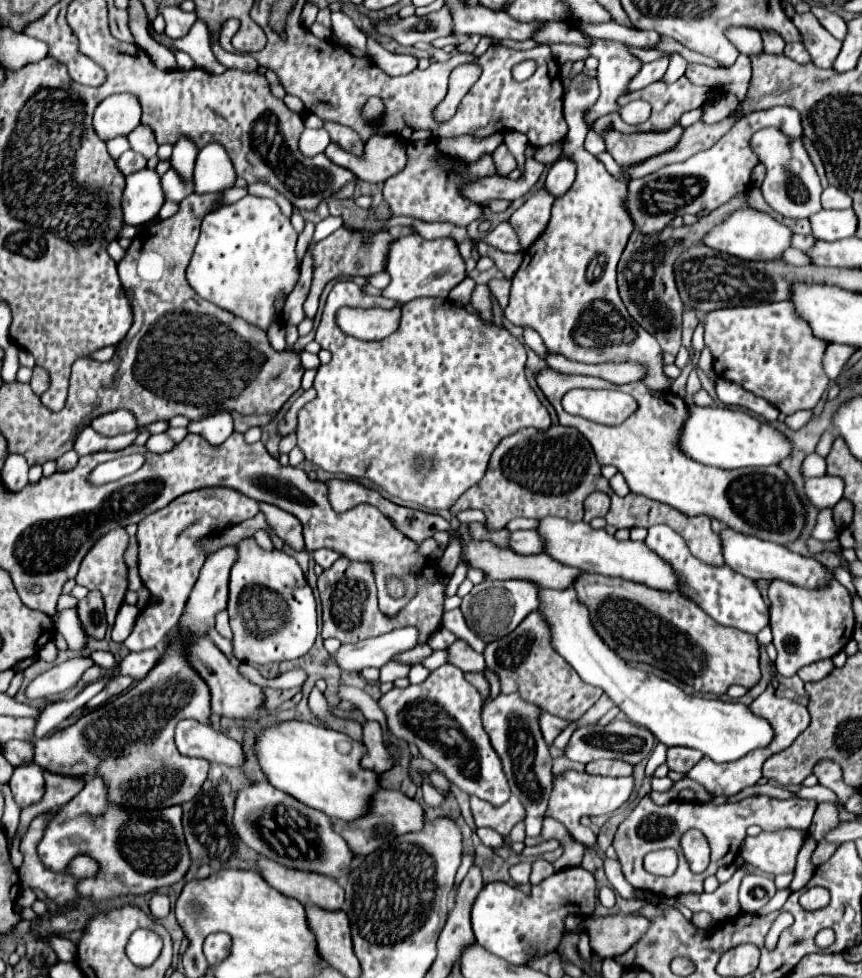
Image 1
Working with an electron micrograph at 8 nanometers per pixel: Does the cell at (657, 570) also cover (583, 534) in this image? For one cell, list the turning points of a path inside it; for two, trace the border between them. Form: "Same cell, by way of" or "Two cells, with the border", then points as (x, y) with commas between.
Same cell, by way of (620, 555)

